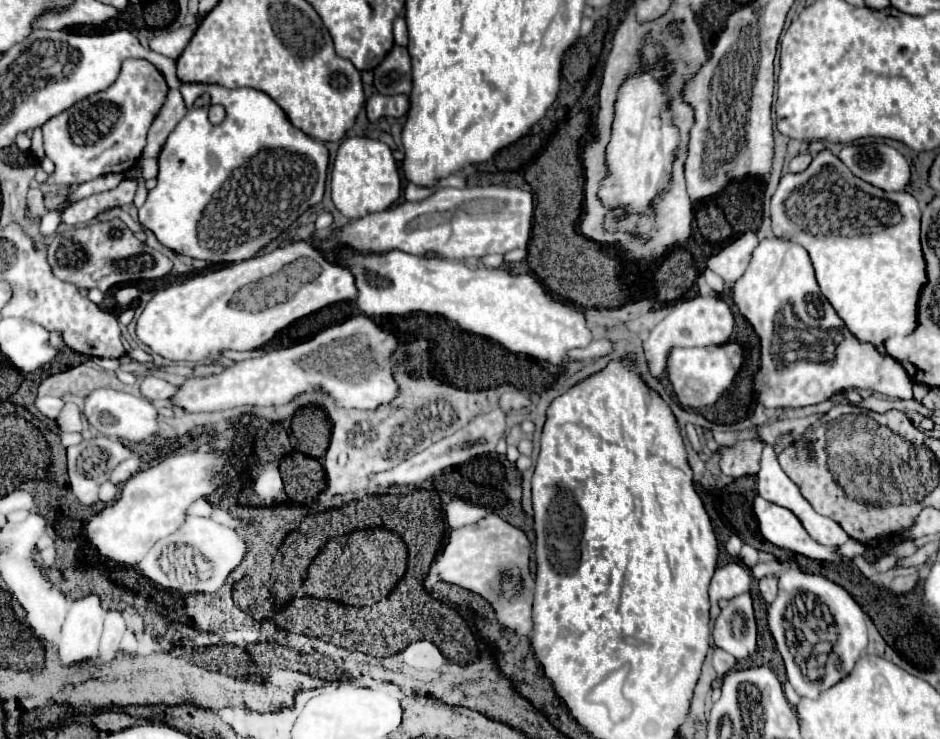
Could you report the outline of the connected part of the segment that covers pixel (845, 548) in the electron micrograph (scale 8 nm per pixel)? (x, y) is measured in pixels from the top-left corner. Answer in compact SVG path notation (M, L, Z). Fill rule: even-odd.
M852 538L846 544L842 544L842 548L840 548L840 552L846 554L846 556L858 556L864 550L866 550L866 546L862 542L858 542L858 540L852 540Z

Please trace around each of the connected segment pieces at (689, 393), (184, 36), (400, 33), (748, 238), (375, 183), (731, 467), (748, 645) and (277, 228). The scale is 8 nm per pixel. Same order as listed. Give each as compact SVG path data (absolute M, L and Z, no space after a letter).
M724 344L724 346L706 346L706 348L674 348L668 356L668 376L674 386L676 396L680 398L680 404L684 408L700 408L710 406L726 392L726 388L732 384L732 378L740 370L742 354L738 344Z
M194 24L192 26L182 26L174 32L168 32L166 36L152 36L150 38L150 50L164 54L168 58L178 58L182 54L182 50L186 48L186 44L190 42L194 34Z
M398 16L394 20L394 44L396 46L406 46L408 44L408 28L406 28L406 20L402 16Z
M746 232L742 238L720 248L712 258L708 258L708 268L724 278L726 284L734 284L748 268L752 252L758 246L758 238L752 232Z
M346 138L338 148L332 168L332 202L346 218L362 218L370 212L380 212L400 198L402 180L392 150L370 138Z
M708 436L708 448L720 454L720 470L726 476L754 476L760 470L760 454L766 442L762 440L744 440L734 446L720 446Z
M738 594L722 608L714 624L714 640L738 660L756 652L756 618L750 594Z
M182 84L180 92L184 102L194 102L208 92L212 104L226 108L226 118L222 124L214 126L208 120L208 108L190 108L178 122L158 156L158 184L148 192L144 206L138 210L140 224L150 230L164 248L194 260L232 264L254 258L304 210L322 200L328 174L328 150L322 142L294 128L282 108L260 90L228 90L218 84Z

